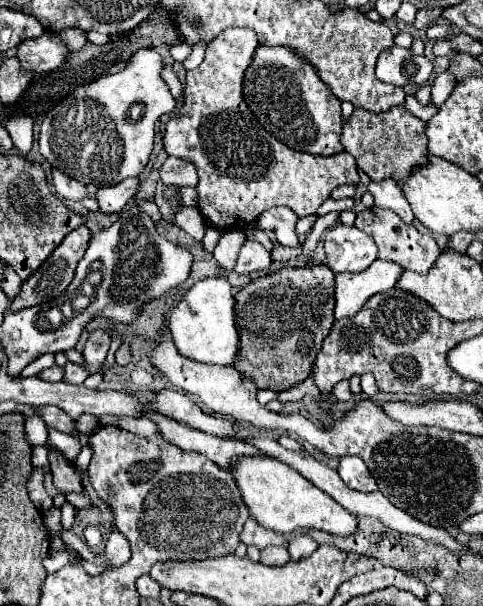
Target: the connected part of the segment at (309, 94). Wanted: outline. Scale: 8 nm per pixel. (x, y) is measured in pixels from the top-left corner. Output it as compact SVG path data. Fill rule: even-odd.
M260 46L246 70L244 96L256 120L286 146L318 156L340 154L344 150L340 144L340 100L330 96L328 86L322 84L316 70L292 50L282 46Z

